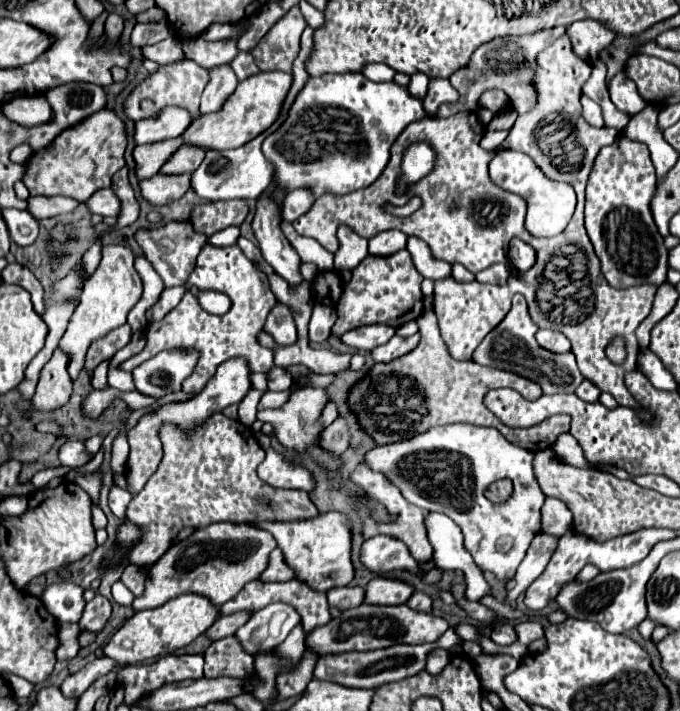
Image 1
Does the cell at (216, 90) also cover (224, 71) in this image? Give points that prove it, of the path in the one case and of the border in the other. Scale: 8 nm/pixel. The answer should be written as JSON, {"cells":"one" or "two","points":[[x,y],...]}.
{"cells":"one","points":[[216,78]]}

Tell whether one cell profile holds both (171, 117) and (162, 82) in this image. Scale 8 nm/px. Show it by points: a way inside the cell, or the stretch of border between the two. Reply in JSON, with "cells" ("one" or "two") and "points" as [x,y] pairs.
{"cells":"two","points":[[136,121],[158,115],[164,108],[170,106],[185,108],[195,117]]}

